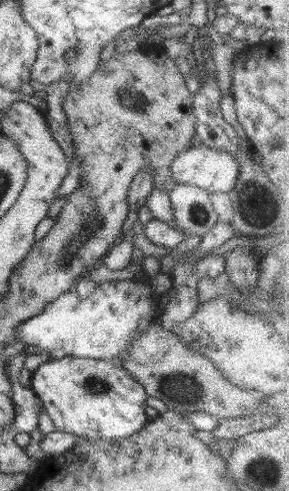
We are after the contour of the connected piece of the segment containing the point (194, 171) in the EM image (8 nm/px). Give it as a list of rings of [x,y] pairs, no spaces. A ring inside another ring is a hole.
[[[204,145],[191,146],[180,152],[172,162],[172,177],[178,185],[193,185],[212,192],[229,194],[238,182],[240,161],[223,151]]]

